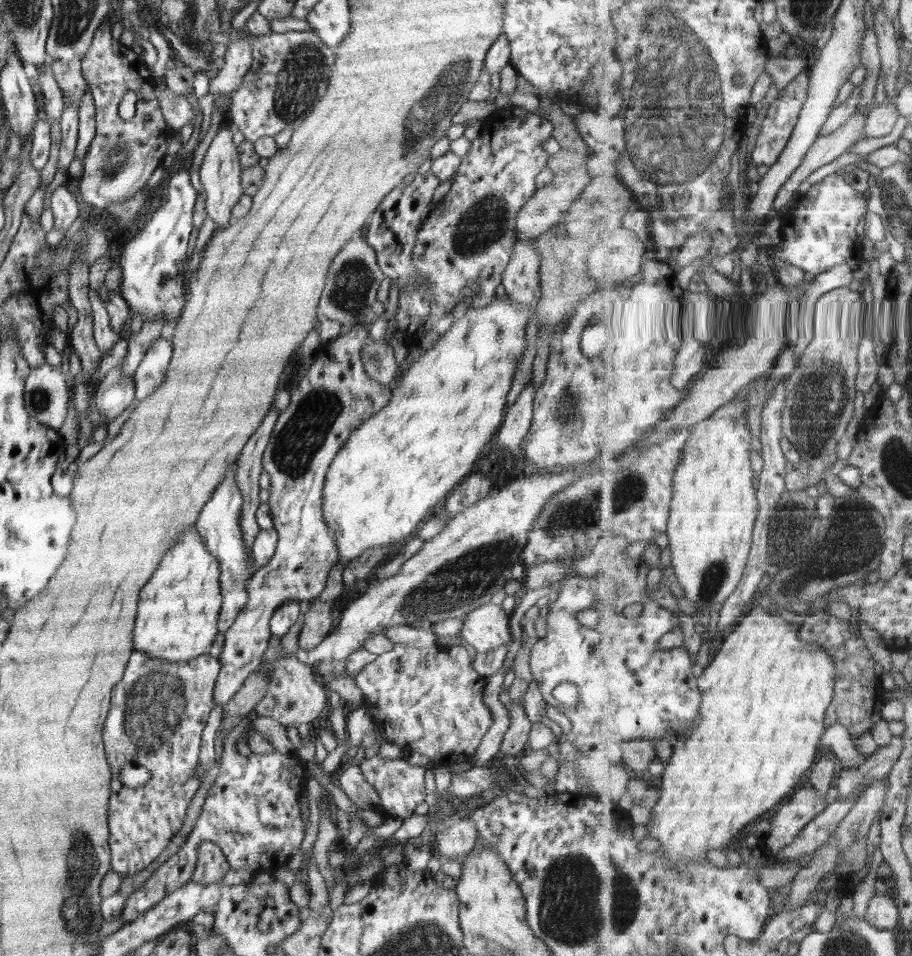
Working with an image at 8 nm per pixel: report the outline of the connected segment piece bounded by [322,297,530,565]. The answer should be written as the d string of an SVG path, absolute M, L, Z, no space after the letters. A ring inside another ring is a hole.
M495 300L483 308L472 308L467 314L454 321L452 328L440 340L424 354L424 356L416 359L411 367L402 377L400 384L392 389L390 400L374 415L370 415L356 431L350 436L343 448L332 459L328 473L326 473L326 481L324 481L324 489L322 489L322 510L324 510L324 520L328 524L330 536L336 540L336 548L338 548L338 559L336 564L348 564L354 558L358 558L362 552L379 551L383 552L384 546L388 549L398 542L407 542L415 535L415 530L426 520L427 514L433 512L440 500L449 496L450 492L456 488L464 478L468 476L472 466L480 454L486 443L490 441L492 435L499 430L504 420L504 408L506 408L506 398L510 392L514 371L516 371L516 363L520 362L522 351L526 347L525 329L530 319L530 310L527 307L512 305L510 300Z

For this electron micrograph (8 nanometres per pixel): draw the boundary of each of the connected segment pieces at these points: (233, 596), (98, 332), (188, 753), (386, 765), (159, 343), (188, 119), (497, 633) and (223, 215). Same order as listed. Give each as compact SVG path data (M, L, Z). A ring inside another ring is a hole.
M238 459L234 460L228 467L230 467L230 470L226 472L224 480L216 486L216 490L202 507L198 518L195 520L198 536L202 538L208 552L220 564L219 586L223 598L220 618L218 619L218 630L220 632L226 632L232 626L238 613L248 603L246 584L259 568L254 561L253 554L250 554L248 548L244 546L244 534L242 534L242 528L240 528L240 509L242 509L242 503L244 503L244 496L240 494L240 488L236 484Z
M90 287L88 293L88 301L93 316L93 338L95 339L96 347L103 353L119 345L120 338L112 328L105 308L105 303L98 295L98 291L94 291Z
M133 650L122 680L116 684L112 692L102 738L112 772L107 813L111 870L118 872L122 879L146 869L154 862L166 849L171 838L181 829L187 817L188 806L203 781L196 777L194 772L200 766L201 736L214 706L214 685L220 667L219 659L210 653L174 664L168 660L150 658L144 652ZM128 762L148 767L151 778L148 784L138 789L130 789L121 784L120 771Z
M376 754L369 759L360 756L357 761L366 781L376 788L379 795L378 809L386 817L400 817L404 820L415 815L416 807L425 802L427 795L424 776L427 769L417 765L411 756L398 758L398 760L386 760Z
M156 338L150 344L133 376L136 387L135 398L138 401L146 399L146 396L150 395L166 379L172 354L172 342L166 338Z
M154 86L154 95L158 99L162 115L172 131L179 130L186 124L194 125L196 112L186 97L172 92L168 86Z
M484 604L462 618L463 641L474 646L477 652L487 654L497 646L511 646L514 637L510 631L509 614L500 605Z
M224 120L222 126L217 130L211 145L205 153L203 162L200 166L199 177L201 184L206 192L206 212L208 216L216 223L217 229L228 227L232 222L232 207L236 205L236 201L242 197L244 190L241 186L241 164L239 161L238 151L234 145L234 134Z

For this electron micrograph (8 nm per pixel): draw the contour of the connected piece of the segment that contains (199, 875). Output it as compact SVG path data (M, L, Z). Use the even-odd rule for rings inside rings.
M204 842L197 855L197 864L192 873L192 882L212 884L219 882L229 871L229 865L218 844Z

